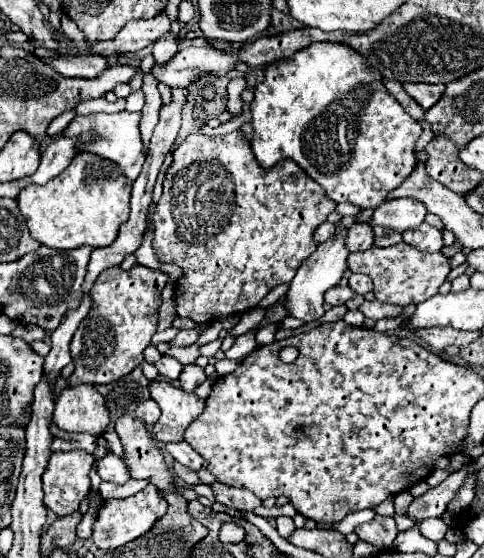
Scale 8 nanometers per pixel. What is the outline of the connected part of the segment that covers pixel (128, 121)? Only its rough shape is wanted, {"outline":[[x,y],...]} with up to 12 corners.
{"outline":[[141,112],[75,116],[65,136],[95,132],[85,150],[129,180],[145,162]]}

